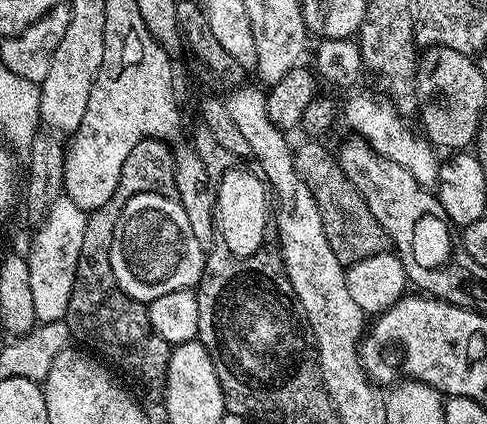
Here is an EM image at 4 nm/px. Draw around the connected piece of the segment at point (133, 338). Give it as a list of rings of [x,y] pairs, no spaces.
[[[139,141],[134,151],[126,155],[126,163],[122,163],[122,175],[118,175],[114,195],[110,195],[102,207],[88,213],[86,231],[82,235],[82,251],[78,255],[78,269],[74,275],[74,291],[70,291],[70,303],[63,319],[68,325],[69,334],[75,340],[77,337],[81,346],[89,345],[84,347],[97,349],[92,351],[99,354],[113,370],[121,369],[142,392],[156,394],[164,389],[170,346],[150,327],[145,302],[127,297],[118,287],[114,271],[107,264],[114,227],[122,207],[126,207],[134,195],[164,193],[167,197],[177,196],[176,158],[168,147],[168,141]]]

